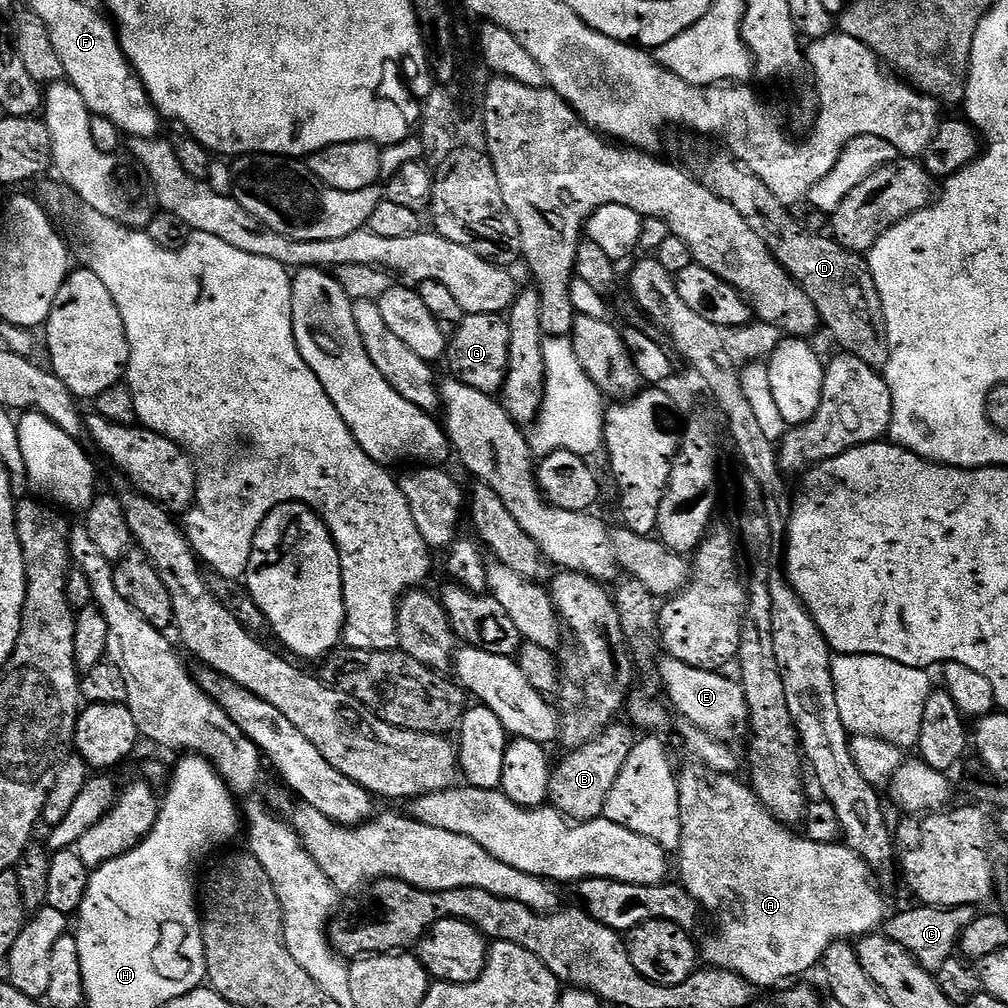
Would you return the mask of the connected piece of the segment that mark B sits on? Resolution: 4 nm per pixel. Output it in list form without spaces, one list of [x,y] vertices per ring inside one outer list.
[[[609,724],[602,735],[586,742],[586,746],[571,749],[564,754],[568,756],[561,758],[560,765],[551,769],[547,803],[569,820],[579,822],[603,817],[606,798],[610,798],[610,790],[614,790],[614,782],[618,782],[618,774],[622,774],[622,766],[626,766],[626,758],[630,758],[634,743],[633,729],[624,724]]]

